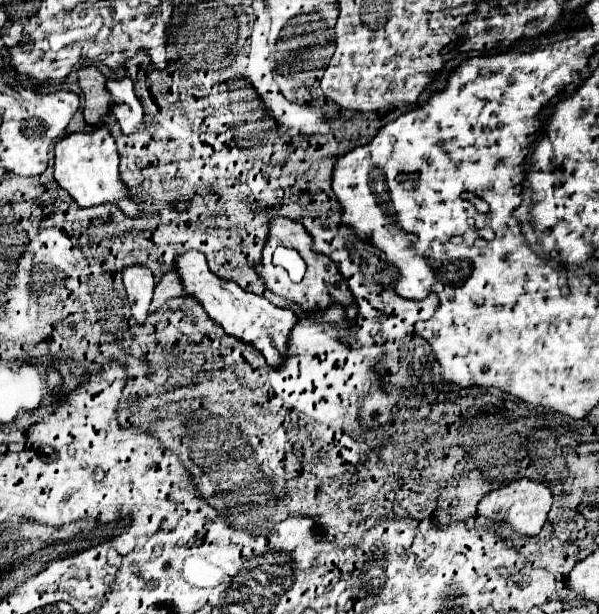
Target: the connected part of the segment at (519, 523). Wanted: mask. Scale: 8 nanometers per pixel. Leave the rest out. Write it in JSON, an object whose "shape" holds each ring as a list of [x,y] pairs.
{"shape":[[[523,477],[523,479],[515,479],[511,483],[505,483],[499,489],[485,495],[479,501],[479,515],[487,517],[487,519],[503,517],[503,521],[507,525],[511,525],[519,535],[535,537],[535,535],[539,535],[543,523],[547,521],[547,513],[551,509],[551,503],[553,503],[553,495],[551,495],[547,485]]]}

